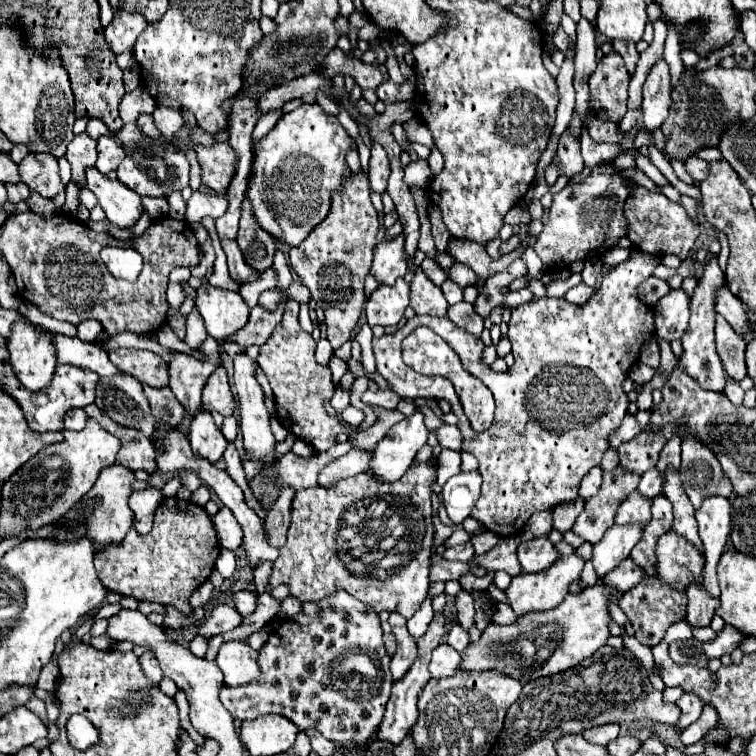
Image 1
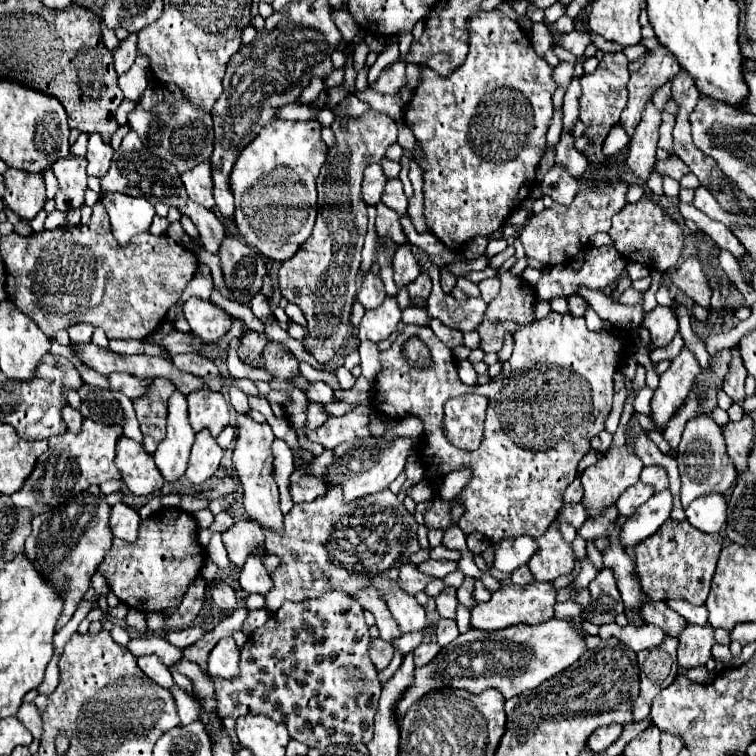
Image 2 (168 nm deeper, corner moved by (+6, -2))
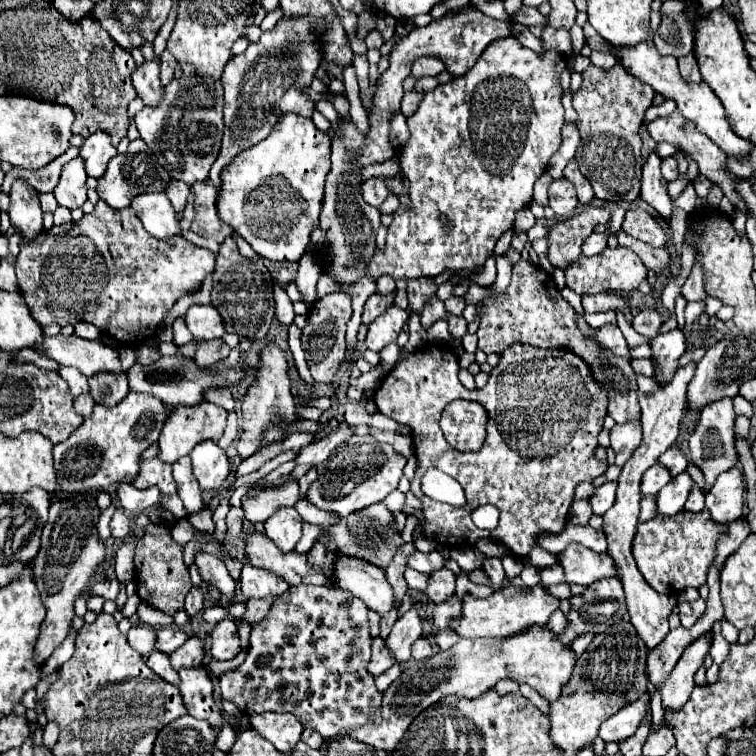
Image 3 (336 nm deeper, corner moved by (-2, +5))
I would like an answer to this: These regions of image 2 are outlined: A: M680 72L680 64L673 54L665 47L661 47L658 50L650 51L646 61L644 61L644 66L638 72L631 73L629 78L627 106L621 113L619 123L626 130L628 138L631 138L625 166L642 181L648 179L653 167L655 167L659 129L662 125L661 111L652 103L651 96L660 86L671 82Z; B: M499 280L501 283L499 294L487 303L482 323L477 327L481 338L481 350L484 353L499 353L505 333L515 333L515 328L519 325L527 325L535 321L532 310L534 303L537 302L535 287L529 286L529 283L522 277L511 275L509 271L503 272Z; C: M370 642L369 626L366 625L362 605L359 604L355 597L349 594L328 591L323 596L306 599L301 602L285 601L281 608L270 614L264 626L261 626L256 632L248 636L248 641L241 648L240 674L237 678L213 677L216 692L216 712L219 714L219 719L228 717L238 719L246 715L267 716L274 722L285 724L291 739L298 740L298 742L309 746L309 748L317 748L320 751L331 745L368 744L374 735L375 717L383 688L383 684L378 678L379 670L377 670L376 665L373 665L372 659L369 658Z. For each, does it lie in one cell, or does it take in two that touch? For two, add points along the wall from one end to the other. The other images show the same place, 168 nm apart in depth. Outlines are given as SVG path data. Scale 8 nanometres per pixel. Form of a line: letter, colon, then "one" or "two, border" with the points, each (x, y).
A: two, border (650, 98), (640, 114), (639, 122), (635, 126), (631, 137)
B: one
C: one

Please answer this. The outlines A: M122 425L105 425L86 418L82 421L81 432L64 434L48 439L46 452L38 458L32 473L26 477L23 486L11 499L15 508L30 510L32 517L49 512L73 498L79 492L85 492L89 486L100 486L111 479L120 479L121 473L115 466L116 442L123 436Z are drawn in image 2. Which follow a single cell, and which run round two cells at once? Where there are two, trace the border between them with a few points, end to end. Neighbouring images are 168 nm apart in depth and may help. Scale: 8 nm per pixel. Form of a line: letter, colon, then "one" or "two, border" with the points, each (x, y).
A: one

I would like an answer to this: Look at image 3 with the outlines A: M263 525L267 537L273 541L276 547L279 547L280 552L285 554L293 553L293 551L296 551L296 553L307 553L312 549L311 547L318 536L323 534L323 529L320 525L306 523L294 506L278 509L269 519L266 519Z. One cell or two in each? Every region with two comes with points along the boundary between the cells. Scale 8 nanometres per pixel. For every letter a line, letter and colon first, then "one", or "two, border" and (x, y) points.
A: two, border (302, 519), (301, 535), (293, 547), (295, 550)

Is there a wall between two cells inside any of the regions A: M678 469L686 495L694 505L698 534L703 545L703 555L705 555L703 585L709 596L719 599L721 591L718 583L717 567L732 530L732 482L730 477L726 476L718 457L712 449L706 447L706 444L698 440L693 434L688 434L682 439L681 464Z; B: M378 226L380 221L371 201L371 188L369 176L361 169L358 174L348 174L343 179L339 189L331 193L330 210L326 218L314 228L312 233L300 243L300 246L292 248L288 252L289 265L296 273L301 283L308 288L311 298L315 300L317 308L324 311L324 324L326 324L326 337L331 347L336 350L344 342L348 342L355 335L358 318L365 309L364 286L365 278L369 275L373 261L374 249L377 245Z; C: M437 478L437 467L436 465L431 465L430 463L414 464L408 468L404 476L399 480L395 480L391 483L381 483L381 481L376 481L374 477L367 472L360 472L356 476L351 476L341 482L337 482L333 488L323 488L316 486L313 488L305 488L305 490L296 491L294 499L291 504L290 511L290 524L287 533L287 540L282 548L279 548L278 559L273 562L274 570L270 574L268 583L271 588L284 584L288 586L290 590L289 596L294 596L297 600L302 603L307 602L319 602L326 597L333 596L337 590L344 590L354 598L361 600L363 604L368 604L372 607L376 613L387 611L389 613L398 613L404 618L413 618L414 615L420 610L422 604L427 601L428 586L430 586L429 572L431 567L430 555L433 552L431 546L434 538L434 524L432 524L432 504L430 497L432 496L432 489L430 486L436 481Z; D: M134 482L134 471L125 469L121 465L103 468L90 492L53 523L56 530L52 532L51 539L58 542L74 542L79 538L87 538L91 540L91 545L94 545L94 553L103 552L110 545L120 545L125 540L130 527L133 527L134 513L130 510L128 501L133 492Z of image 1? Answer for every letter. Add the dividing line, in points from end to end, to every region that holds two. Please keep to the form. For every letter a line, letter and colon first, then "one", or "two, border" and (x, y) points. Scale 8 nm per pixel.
A: two, border (730, 498), (722, 495), (709, 495), (696, 509)
B: one
C: one
D: one

